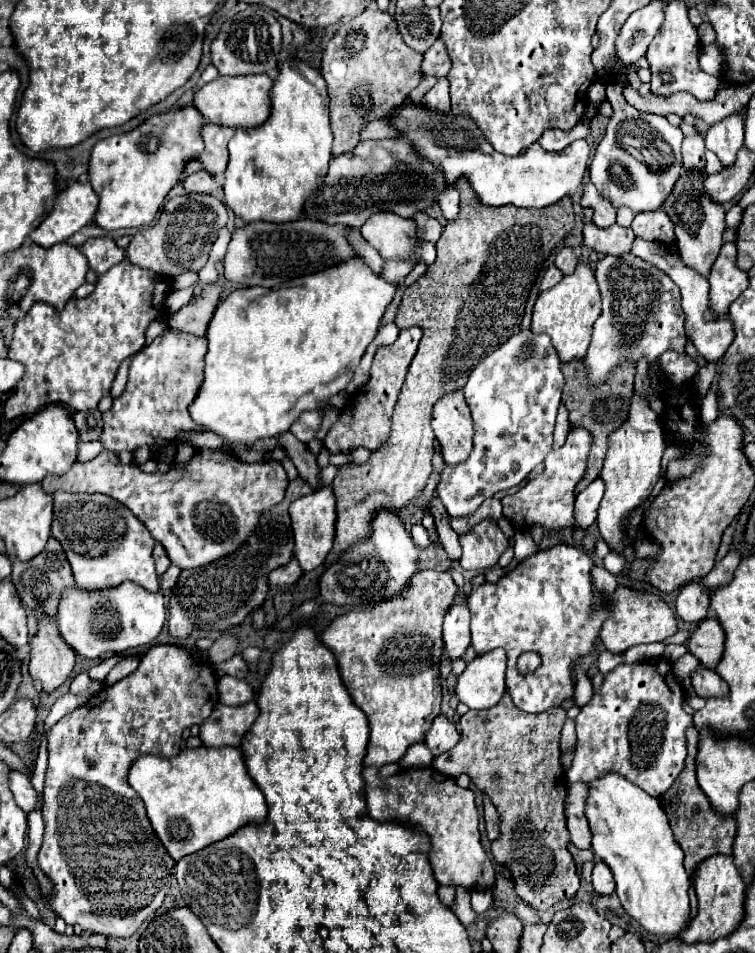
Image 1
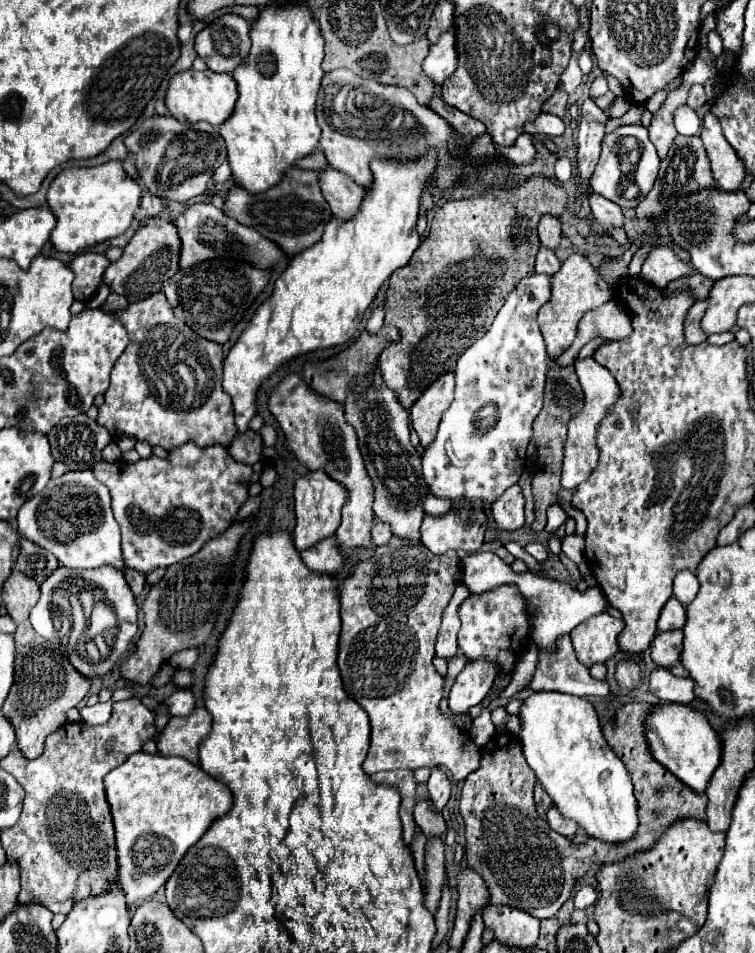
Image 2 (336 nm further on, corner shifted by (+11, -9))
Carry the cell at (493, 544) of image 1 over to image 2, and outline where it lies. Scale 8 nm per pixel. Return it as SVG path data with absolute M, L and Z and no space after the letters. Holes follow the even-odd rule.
M451 507L441 517L425 515L421 525L421 541L433 553L449 549L475 553L483 545L487 515L479 507Z

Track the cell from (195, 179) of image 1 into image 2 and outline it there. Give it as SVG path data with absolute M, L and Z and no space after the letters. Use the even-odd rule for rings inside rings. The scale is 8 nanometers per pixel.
M143 193L139 207L141 207L141 209L147 213L147 217L157 217L157 215L159 215L159 213L165 209L163 201L161 201L159 197L153 197L151 193Z

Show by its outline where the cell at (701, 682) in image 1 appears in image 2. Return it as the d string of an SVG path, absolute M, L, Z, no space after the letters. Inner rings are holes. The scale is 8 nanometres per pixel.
M663 667L651 673L649 691L657 695L661 701L669 701L669 703L691 703L695 699L693 679L675 677L669 669Z

